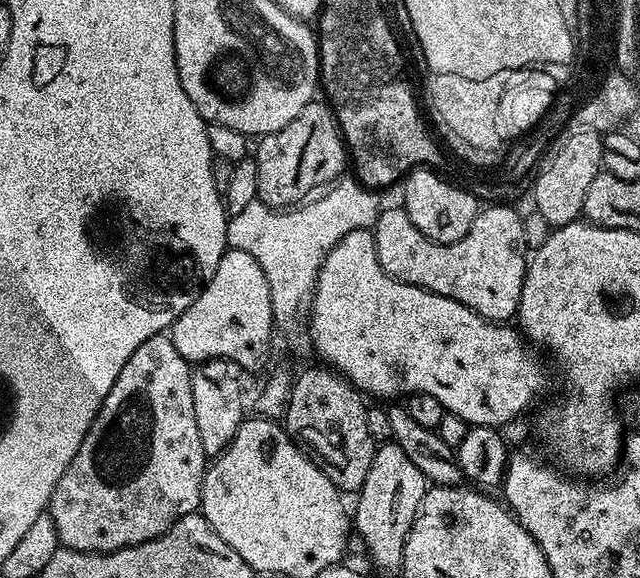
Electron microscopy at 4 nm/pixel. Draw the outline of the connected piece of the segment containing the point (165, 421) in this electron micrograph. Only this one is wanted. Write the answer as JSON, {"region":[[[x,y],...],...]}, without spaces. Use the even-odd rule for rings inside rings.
{"region":[[[169,334],[147,338],[147,342],[143,342],[139,346],[139,350],[135,350],[135,354],[131,354],[131,358],[127,358],[127,366],[123,366],[123,370],[119,370],[119,378],[115,378],[115,386],[111,386],[107,398],[100,410],[97,411],[93,425],[87,430],[75,458],[71,458],[67,470],[63,470],[49,499],[47,511],[55,522],[55,528],[59,530],[59,538],[64,547],[73,548],[77,552],[118,552],[121,548],[130,548],[136,544],[164,536],[165,531],[171,525],[179,522],[179,518],[200,509],[201,487],[205,481],[207,457],[203,450],[203,442],[199,442],[199,426],[195,423],[195,402],[191,399],[192,377],[190,361],[185,360],[183,354],[179,354],[179,350],[175,350],[175,342],[172,335]]]}

